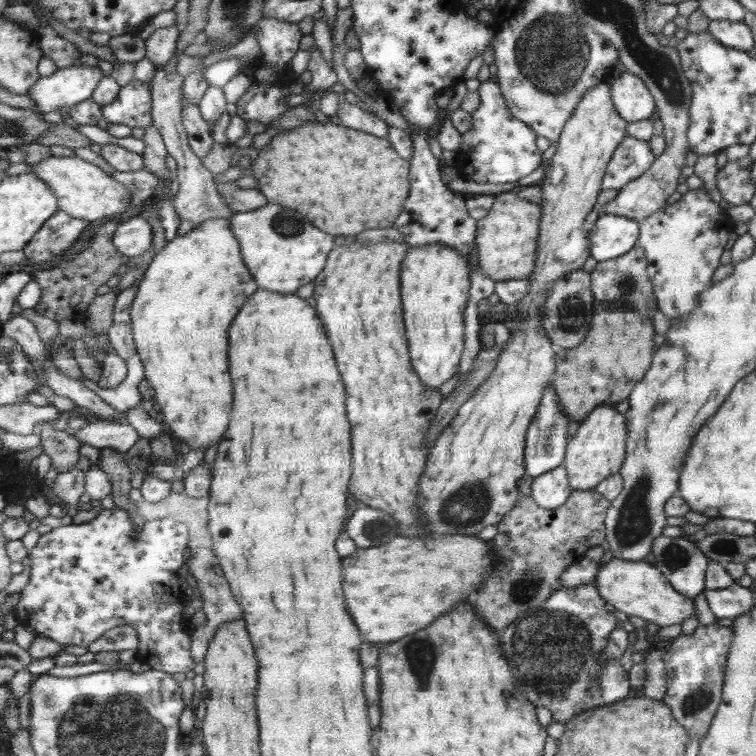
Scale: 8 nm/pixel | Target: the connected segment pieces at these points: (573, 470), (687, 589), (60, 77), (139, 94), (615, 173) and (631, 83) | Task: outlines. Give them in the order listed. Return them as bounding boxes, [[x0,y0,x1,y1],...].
[[563,406,626,490],[652,534,709,600],[26,65,104,114],[103,79,151,129],[604,136,658,190],[611,71,657,124]]

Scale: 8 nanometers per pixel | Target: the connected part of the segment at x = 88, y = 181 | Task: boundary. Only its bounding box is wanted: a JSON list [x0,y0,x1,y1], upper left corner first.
[29,156,130,222]

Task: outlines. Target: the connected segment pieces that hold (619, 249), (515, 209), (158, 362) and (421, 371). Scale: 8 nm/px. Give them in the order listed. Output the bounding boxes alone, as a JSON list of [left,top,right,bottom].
[[591,214,639,260],[475,190,542,281],[130,218,258,450],[402,243,470,391]]

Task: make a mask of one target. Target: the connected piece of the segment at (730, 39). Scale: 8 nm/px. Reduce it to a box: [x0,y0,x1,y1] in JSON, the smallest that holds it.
[707,19,755,51]

